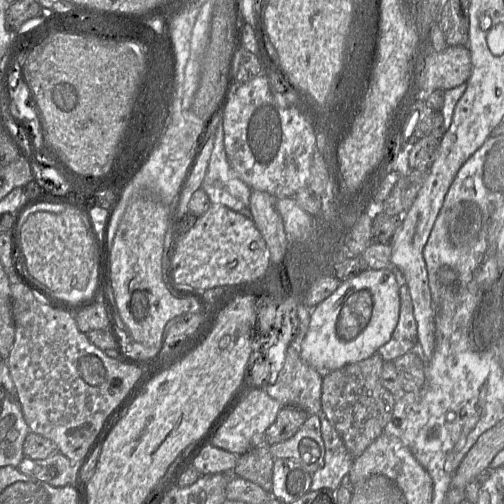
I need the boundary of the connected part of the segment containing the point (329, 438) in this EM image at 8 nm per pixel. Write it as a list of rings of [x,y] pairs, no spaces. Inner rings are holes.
[[[323,410],[317,416],[321,421],[321,433],[325,445],[325,462],[323,467],[312,475],[310,491],[321,489],[335,491],[342,485],[348,485],[347,475],[353,458]]]

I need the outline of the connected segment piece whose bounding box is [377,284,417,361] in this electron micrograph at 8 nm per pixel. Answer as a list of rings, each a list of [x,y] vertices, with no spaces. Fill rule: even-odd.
[[[400,285],[400,312],[397,326],[391,339],[381,346],[377,354],[384,361],[393,361],[396,358],[415,350],[417,344],[417,323],[414,317],[413,304],[408,286]]]

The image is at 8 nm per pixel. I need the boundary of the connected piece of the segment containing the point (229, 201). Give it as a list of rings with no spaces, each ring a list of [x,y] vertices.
[[[225,107],[221,109],[221,114],[213,119],[214,146],[201,188],[207,193],[212,204],[224,205],[235,212],[251,217],[250,196],[252,189],[233,170],[225,150],[223,127],[224,109]]]

